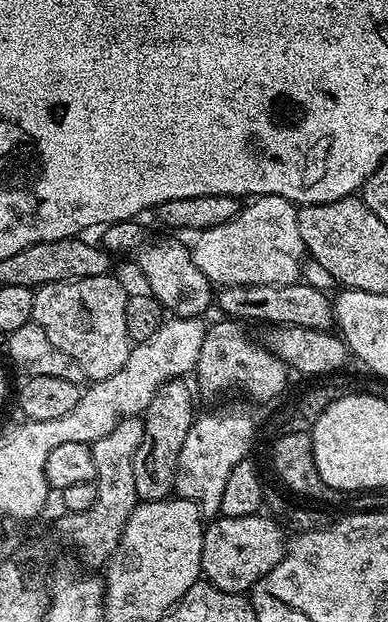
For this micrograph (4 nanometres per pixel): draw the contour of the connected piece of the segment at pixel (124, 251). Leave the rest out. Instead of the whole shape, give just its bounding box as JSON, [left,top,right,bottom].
[104,221,215,319]

